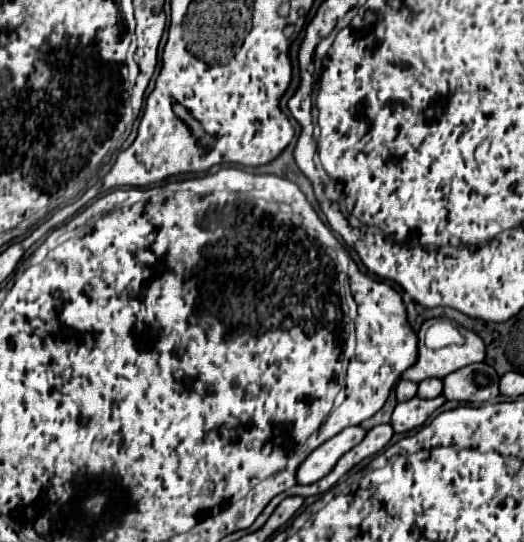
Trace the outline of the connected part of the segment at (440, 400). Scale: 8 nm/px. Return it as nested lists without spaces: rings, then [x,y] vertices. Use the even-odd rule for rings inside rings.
[[[443,395],[435,397],[435,399],[419,399],[413,397],[409,401],[403,401],[395,407],[393,411],[393,419],[391,425],[397,433],[407,433],[413,431],[417,427],[421,427],[435,409],[439,409],[447,399]]]

